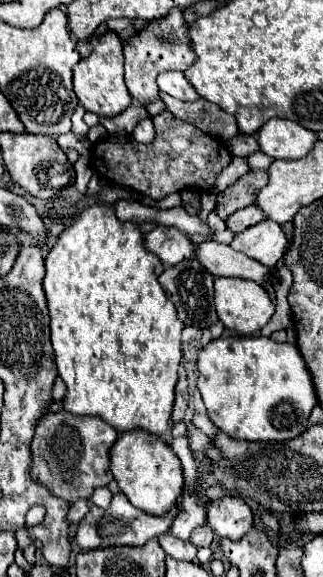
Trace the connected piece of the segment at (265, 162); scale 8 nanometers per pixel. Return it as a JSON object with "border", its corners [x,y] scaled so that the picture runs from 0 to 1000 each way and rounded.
{"border":[[[789,263],[789,267],[771,270],[777,295],[827,295],[839,288],[839,281],[845,281],[845,274],[827,270],[827,267],[814,267],[814,263]]]}

